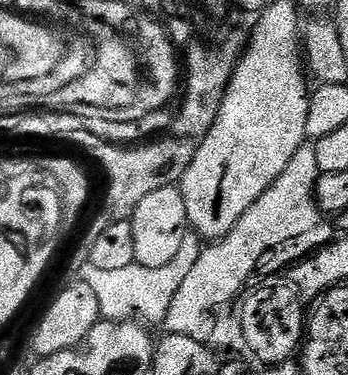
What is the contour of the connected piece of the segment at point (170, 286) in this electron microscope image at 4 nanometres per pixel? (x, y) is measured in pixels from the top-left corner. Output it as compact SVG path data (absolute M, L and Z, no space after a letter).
M189 231L181 243L181 251L177 251L177 256L170 263L165 263L165 267L141 267L133 264L118 271L104 271L88 264L82 269L81 280L89 283L97 295L97 303L101 303L100 318L108 321L136 320L148 326L162 326L167 320L173 295L177 295L181 282L189 276L189 271L193 263L197 263L203 248L205 245L199 234Z

